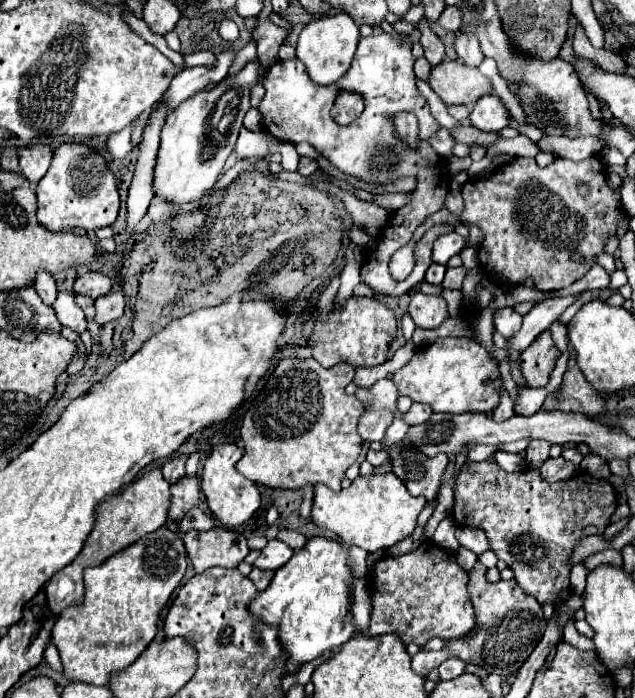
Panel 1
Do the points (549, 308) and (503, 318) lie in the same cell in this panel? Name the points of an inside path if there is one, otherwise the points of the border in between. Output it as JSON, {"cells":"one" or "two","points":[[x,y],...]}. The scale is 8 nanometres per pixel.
{"cells":"two","points":[[508,340],[510,340],[521,329],[521,324],[523,323],[523,316]]}

